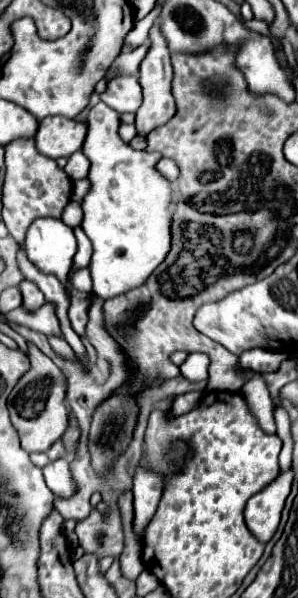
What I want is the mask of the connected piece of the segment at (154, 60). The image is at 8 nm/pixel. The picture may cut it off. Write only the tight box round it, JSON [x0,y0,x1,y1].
[136,25,176,135]

